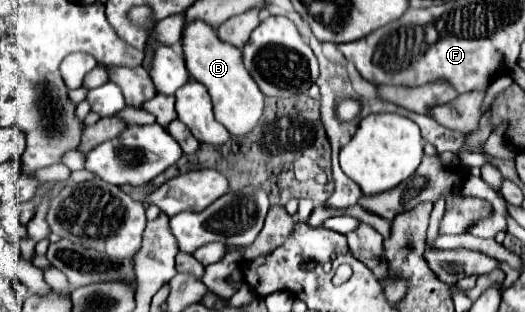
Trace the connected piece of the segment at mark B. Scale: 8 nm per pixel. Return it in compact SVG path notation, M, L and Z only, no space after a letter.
M192 20L182 30L182 50L190 76L196 82L204 84L210 92L216 120L222 122L232 136L244 136L252 132L264 112L264 96L244 68L242 52L238 48L232 48L232 44L222 42L216 30L204 20Z

